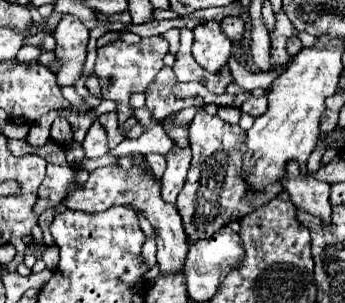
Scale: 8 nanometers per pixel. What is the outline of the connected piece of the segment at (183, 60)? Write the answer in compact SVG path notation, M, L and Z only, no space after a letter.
M182 28L180 30L180 48L176 54L176 62L172 66L176 78L180 82L200 82L200 84L208 84L210 74L192 58L190 54L190 44L192 44L192 30Z

